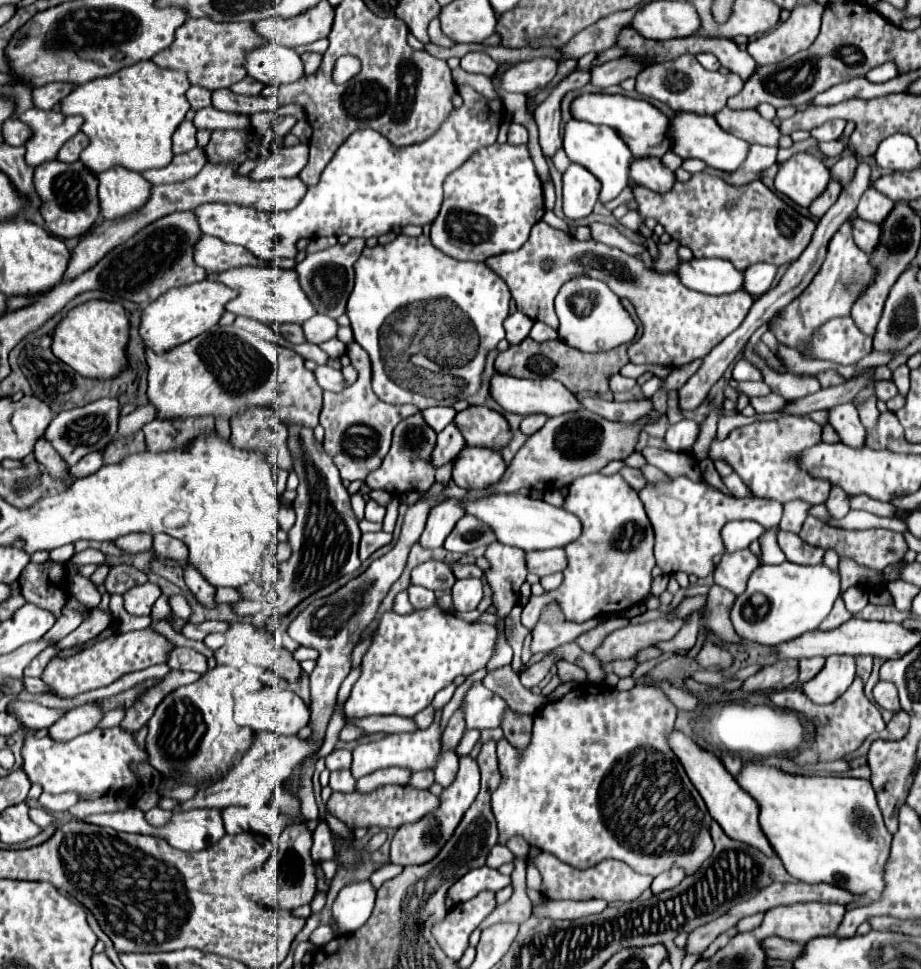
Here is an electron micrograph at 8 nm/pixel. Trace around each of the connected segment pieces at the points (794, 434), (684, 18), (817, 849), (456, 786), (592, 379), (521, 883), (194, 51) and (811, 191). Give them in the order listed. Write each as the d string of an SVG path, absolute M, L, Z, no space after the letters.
M809 415L779 417L773 421L755 421L733 429L725 441L713 441L709 457L725 459L755 497L775 499L779 503L801 499L805 503L819 505L827 501L831 483L825 479L815 479L811 473L803 471L801 465L797 465L797 457L817 443L821 443L821 425Z
M649 1L637 9L629 27L647 39L689 37L699 29L699 15L687 1Z
M747 765L739 773L737 783L759 803L761 829L767 835L771 847L777 851L789 875L805 883L837 885L845 891L851 891L853 895L865 895L867 891L883 893L883 875L893 835L883 825L871 781L853 777L787 775L775 767Z
M463 755L459 759L459 771L457 771L455 781L439 795L439 801L441 801L439 809L435 813L429 813L427 817L423 817L417 823L409 823L409 825L403 825L397 829L397 833L391 841L391 863L407 867L407 865L427 863L429 859L433 859L439 853L439 849L445 845L445 841L453 835L463 813L475 801L477 793L479 793L479 767L471 755Z
M531 337L523 339L519 345L511 345L509 351L499 353L495 361L495 369L503 375L519 377L519 379L541 379L543 375L549 375L557 381L561 381L567 389L571 389L575 395L579 393L599 393L605 395L609 391L609 375L617 375L619 369L629 363L625 345L619 345L611 351L601 351L601 353L583 353L575 351L575 347L567 347L563 339L553 339L553 341L543 341L537 343Z
M511 839L509 843L507 843L507 847L515 853L515 871L511 873L511 877L513 877L513 895L511 895L511 899L507 901L507 903L503 903L503 905L499 905L485 921L483 921L483 925L481 925L481 929L475 929L473 933L471 933L471 937L469 937L469 943L471 943L471 947L475 947L477 945L477 941L479 941L479 935L481 935L481 931L483 929L487 929L487 927L491 927L493 923L517 923L517 925L521 925L521 923L525 923L529 917L531 917L531 913L533 913L533 905L531 905L531 901L529 901L529 897L527 897L527 885L525 885L525 855L529 853L529 845L527 843L523 843L523 839Z
M187 19L175 33L175 41L161 51L159 55L153 57L153 63L157 63L159 67L167 67L167 69L181 69L187 73L187 79L191 85L199 85L205 87L209 91L217 91L223 87L231 87L233 83L241 81L247 73L245 73L245 55L253 49L263 45L265 39L259 37L253 31L251 23L215 23L211 19Z
M799 151L787 161L779 163L775 175L775 189L801 207L809 207L819 197L829 181L829 169L813 153Z

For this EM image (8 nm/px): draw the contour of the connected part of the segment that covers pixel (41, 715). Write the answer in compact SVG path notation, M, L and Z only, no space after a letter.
M15 701L9 703L7 707L9 713L13 713L15 717L19 717L25 725L33 727L33 729L43 729L43 727L51 727L65 711L59 709L47 709L39 703L29 703L29 701Z

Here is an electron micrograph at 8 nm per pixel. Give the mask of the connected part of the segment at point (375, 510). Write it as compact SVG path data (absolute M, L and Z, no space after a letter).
M369 499L367 507L365 507L365 519L373 521L373 523L381 523L383 517L385 517L385 507L381 507L373 499Z

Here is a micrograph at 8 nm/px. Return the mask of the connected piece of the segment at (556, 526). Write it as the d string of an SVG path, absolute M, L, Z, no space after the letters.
M491 493L487 497L475 499L475 501L461 501L461 507L465 515L473 515L495 533L497 541L503 545L513 545L523 551L539 551L539 549L553 549L553 547L565 547L581 533L581 523L575 515L569 515L567 511L559 507L551 507L545 501L531 499L525 495L505 495L505 493Z

